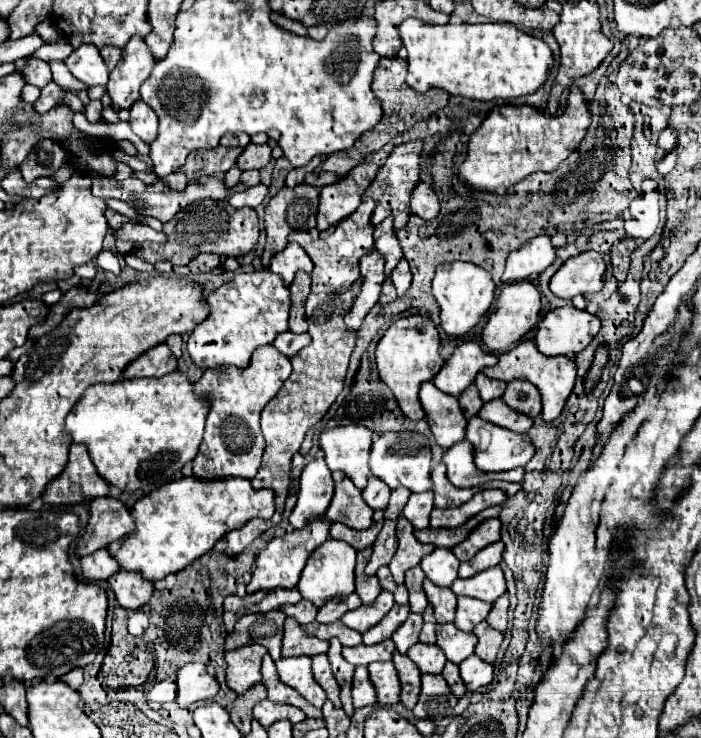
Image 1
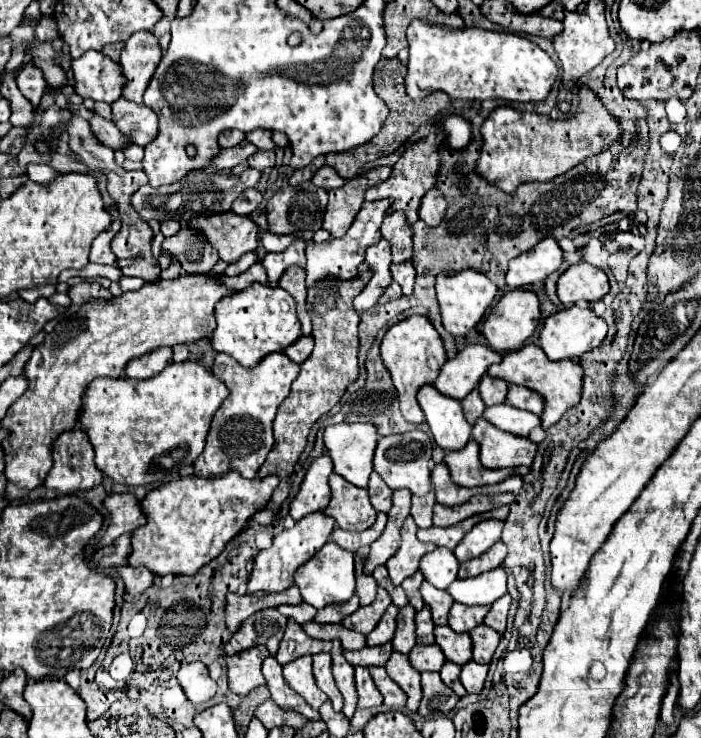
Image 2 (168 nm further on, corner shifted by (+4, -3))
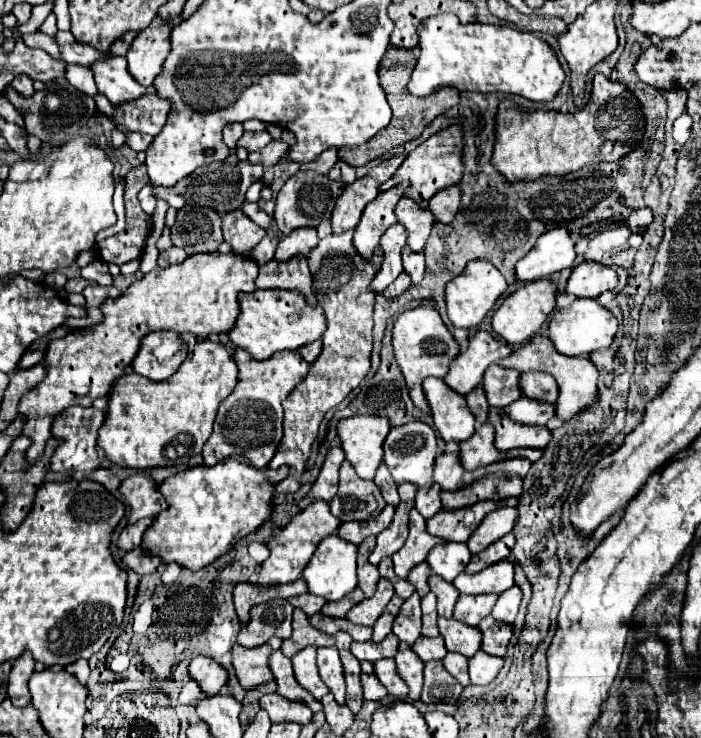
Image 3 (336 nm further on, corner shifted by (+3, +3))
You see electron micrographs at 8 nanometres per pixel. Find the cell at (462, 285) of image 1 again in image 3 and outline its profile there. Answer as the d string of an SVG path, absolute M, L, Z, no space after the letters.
M476 259L466 265L462 275L458 275L454 281L446 285L446 307L448 307L448 317L454 323L454 327L476 327L488 311L494 307L498 297L506 291L508 283L504 275L500 275L488 261Z

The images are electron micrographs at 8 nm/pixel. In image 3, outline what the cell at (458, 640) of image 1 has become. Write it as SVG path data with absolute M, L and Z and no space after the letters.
M438 619L440 635L446 641L448 651L472 657L482 647L482 633L476 627L466 627L456 619Z

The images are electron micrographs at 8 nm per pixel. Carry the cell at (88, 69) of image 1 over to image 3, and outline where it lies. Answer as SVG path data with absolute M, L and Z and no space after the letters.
M112 57L106 61L98 61L92 65L92 73L98 85L98 91L108 97L112 105L130 103L146 93L156 93L156 87L144 87L126 69L124 57Z

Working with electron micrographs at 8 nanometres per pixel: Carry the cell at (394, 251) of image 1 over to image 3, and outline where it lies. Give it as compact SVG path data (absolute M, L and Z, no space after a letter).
M404 197L396 207L396 215L398 215L398 221L406 227L408 245L412 247L412 251L422 251L432 231L432 225L436 223L432 211Z

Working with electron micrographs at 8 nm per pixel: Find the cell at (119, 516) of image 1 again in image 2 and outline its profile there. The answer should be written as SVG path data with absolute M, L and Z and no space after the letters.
M109 495L105 499L105 509L109 511L111 515L111 523L109 527L105 529L105 535L101 537L99 545L103 543L113 543L119 535L123 533L131 533L133 529L145 525L145 517L141 513L141 507L139 507L139 501L135 499L135 495Z

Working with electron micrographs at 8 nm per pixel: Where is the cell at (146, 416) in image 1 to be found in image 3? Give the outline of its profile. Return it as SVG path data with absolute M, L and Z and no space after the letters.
M214 339L198 341L192 355L166 381L150 381L138 373L118 379L110 391L108 419L98 431L98 445L112 463L136 471L178 467L198 455L212 433L218 405L236 387L238 367L232 353Z

